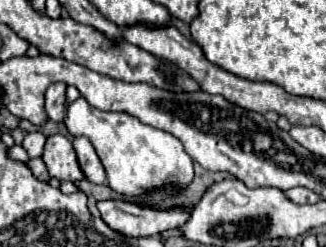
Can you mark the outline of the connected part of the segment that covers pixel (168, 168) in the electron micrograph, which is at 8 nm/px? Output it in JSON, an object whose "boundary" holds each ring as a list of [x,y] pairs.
{"boundary":[[[77,99],[67,107],[67,129],[73,137],[89,137],[107,171],[109,187],[127,199],[167,187],[183,191],[193,181],[193,159],[185,153],[183,143],[127,113],[103,113],[85,99]]]}

